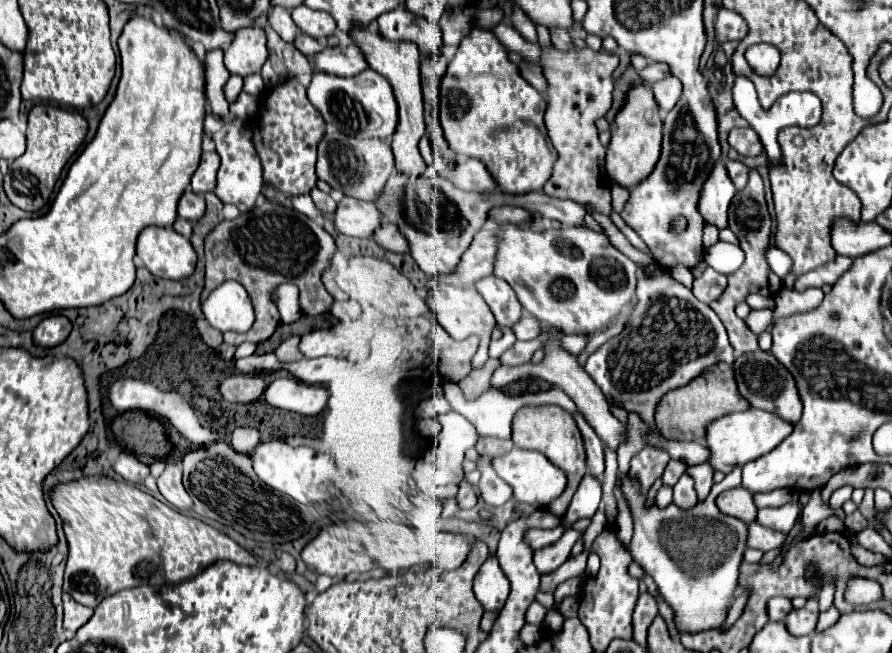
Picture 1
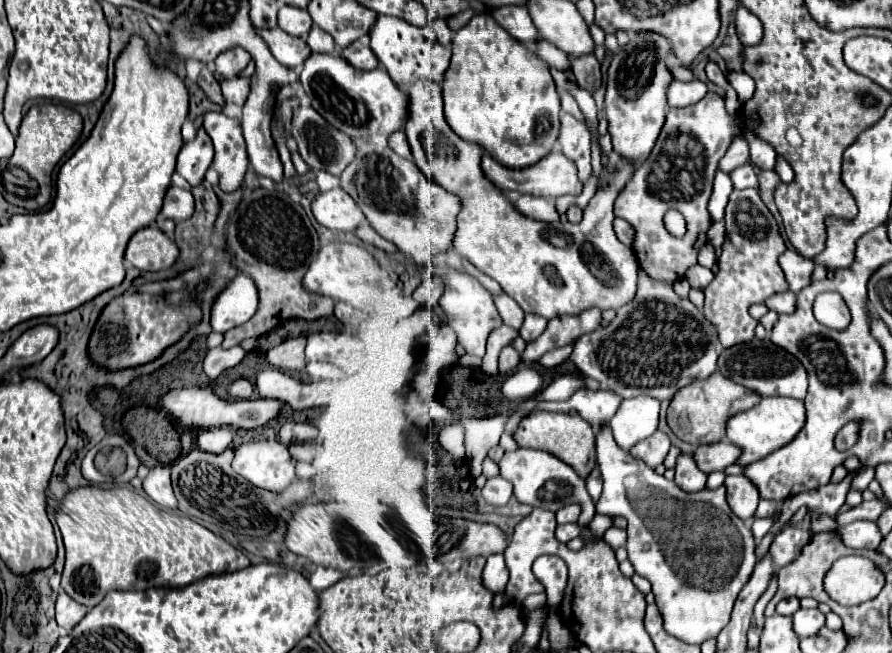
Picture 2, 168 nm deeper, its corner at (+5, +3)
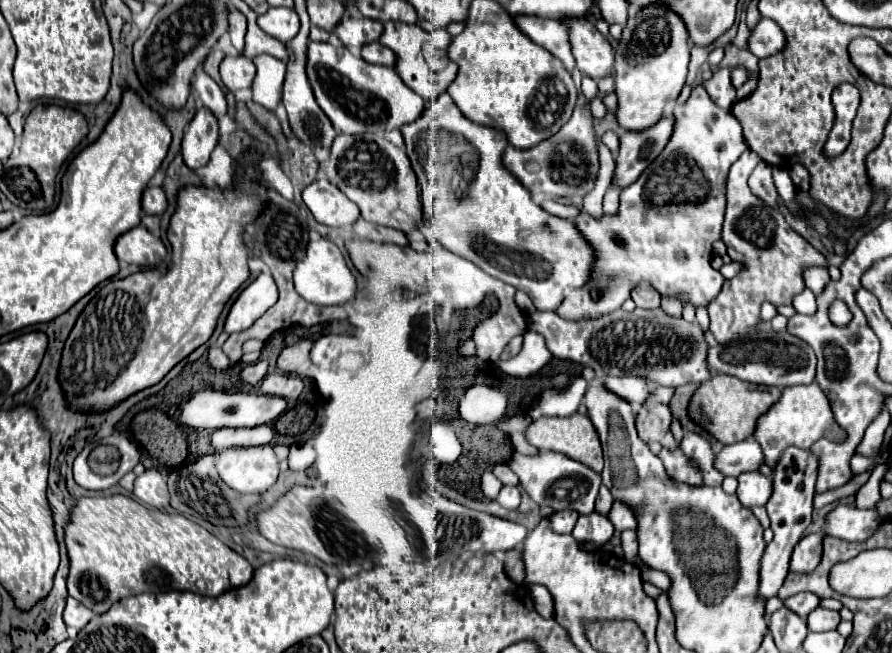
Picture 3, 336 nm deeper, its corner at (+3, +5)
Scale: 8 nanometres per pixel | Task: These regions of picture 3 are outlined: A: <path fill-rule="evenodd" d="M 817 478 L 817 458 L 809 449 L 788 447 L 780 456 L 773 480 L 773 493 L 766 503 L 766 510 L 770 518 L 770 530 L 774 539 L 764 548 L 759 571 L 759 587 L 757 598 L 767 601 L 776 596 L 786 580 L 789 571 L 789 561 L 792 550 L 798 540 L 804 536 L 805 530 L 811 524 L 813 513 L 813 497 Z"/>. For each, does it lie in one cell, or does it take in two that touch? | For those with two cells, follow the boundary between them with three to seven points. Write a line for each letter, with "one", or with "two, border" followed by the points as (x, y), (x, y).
A: one

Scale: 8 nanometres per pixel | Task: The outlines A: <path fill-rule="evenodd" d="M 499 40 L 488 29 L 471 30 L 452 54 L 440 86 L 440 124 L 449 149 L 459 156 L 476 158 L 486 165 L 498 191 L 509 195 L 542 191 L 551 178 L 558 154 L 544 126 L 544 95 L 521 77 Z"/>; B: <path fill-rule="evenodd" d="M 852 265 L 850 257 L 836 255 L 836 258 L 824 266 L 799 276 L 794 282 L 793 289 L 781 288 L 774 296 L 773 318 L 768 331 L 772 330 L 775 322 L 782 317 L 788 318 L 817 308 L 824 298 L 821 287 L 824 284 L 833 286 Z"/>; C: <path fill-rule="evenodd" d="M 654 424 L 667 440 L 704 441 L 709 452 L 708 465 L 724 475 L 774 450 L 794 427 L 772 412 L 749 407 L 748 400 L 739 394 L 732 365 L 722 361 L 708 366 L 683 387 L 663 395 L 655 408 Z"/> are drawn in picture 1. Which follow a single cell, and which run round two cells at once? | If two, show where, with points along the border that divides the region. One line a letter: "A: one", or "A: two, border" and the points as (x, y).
A: one
B: two, border (793, 289), (797, 291), (803, 291), (810, 287), (818, 287), (820, 289)
C: two, border (748, 407), (714, 419), (705, 428), (704, 440)

